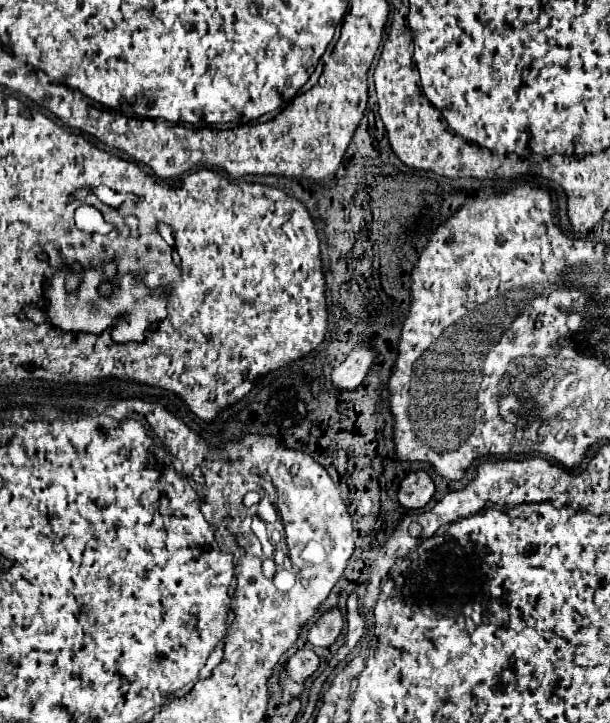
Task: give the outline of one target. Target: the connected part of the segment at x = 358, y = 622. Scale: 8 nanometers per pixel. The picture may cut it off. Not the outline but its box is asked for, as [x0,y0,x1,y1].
[328,593,364,667]

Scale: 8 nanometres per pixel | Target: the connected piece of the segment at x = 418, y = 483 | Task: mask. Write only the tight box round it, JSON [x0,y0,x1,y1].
[398,471,434,509]

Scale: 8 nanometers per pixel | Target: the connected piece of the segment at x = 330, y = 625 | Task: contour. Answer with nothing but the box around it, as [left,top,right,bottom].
[308,609,344,647]

